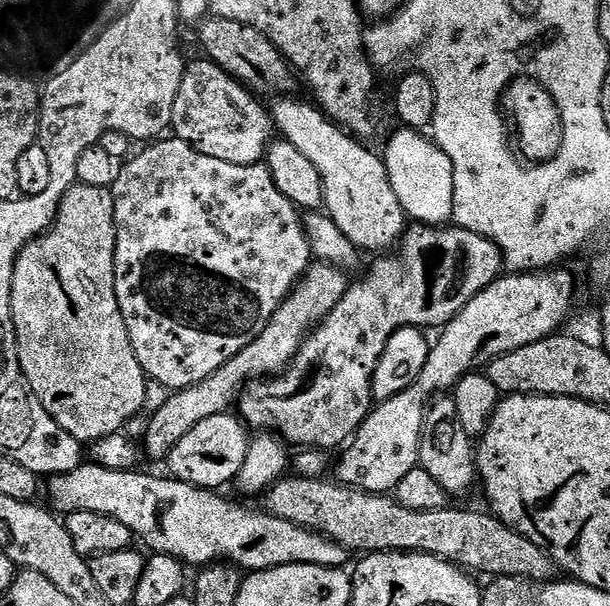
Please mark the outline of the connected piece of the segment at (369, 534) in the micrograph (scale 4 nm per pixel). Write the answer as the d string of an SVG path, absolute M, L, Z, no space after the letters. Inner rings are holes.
M282 478L264 493L264 511L273 516L295 522L295 526L310 528L313 532L323 534L353 554L368 554L370 552L424 552L427 556L437 556L448 564L455 564L470 573L486 572L489 578L512 576L515 580L524 580L540 586L556 581L559 576L559 565L545 549L531 542L523 534L513 528L508 528L496 516L485 512L468 512L465 508L446 506L440 510L407 510L392 495L380 492L364 492L358 488L350 488L340 482L328 484L328 479L299 480Z

